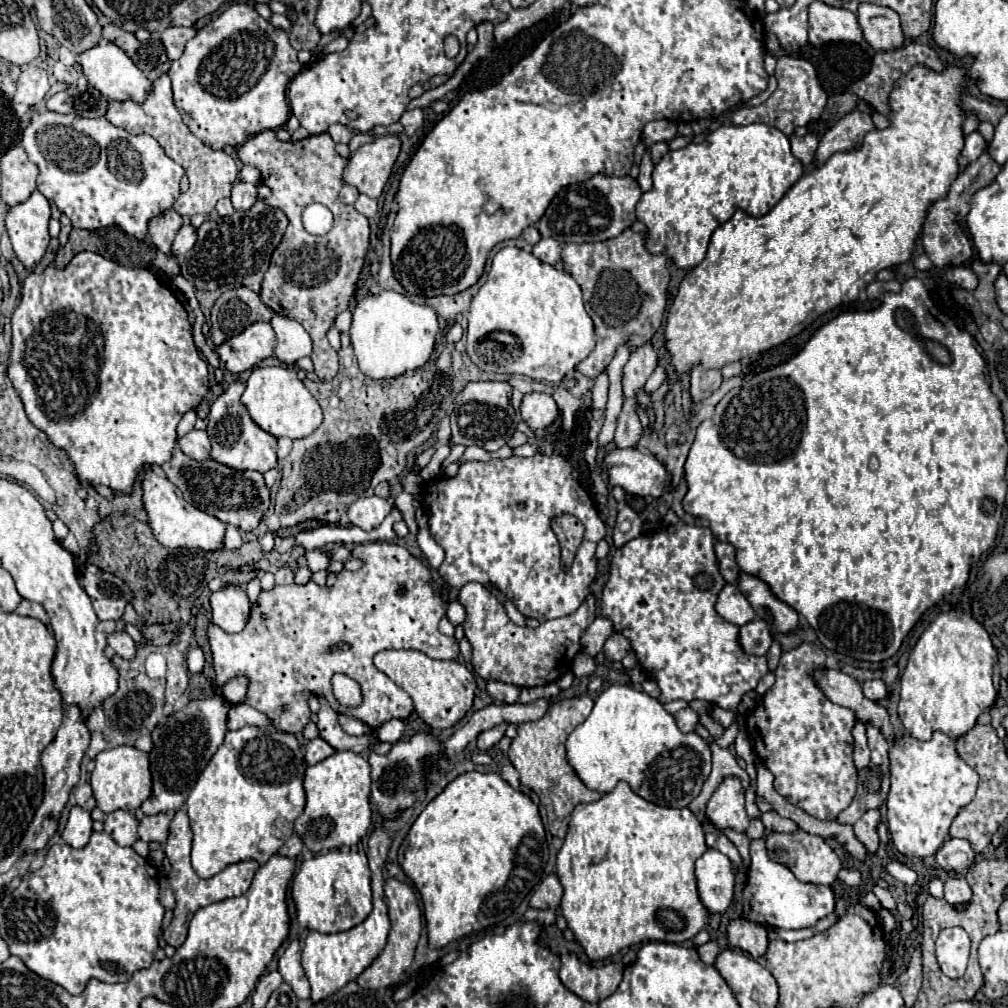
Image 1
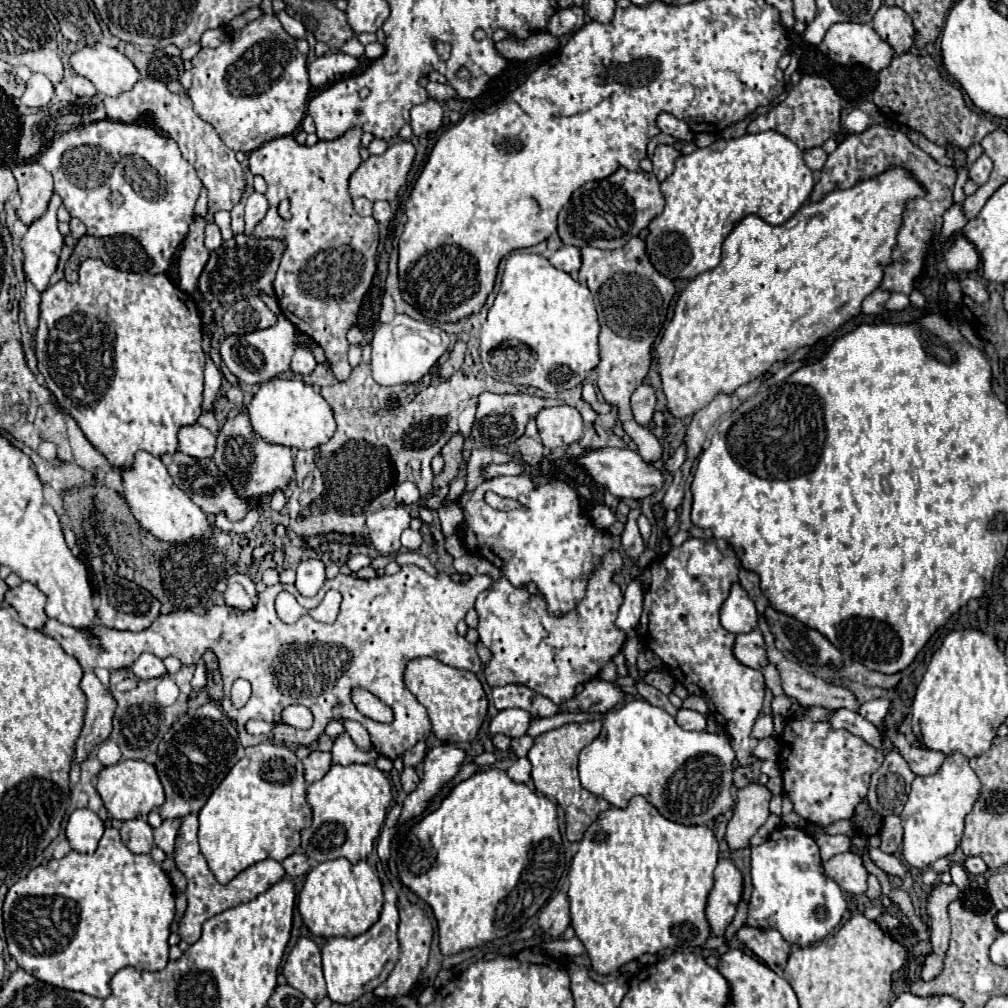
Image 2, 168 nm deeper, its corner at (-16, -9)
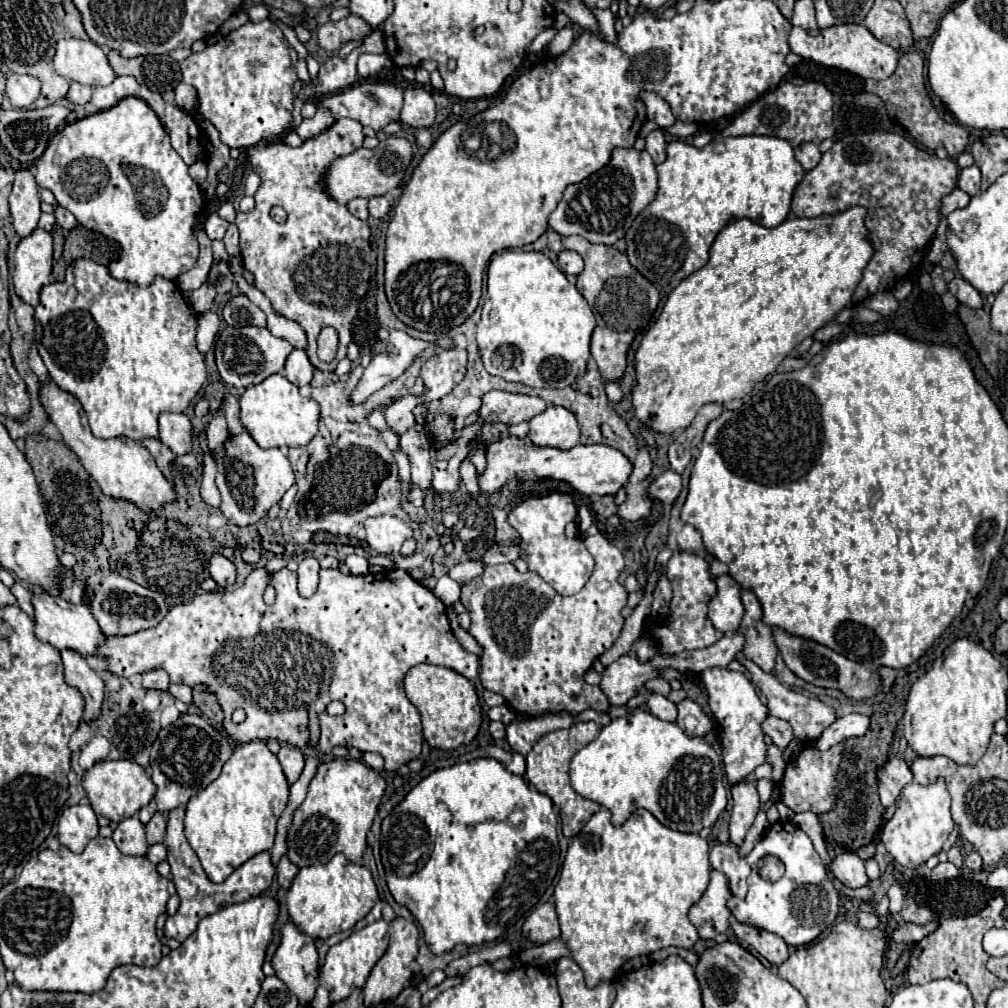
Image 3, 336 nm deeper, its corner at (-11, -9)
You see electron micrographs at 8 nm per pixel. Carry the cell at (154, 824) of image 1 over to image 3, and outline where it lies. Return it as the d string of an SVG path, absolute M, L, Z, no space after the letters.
M155 813L151 817L151 821L145 825L147 831L147 843L155 845L155 843L163 843L165 839L165 829L167 829L167 819L161 813Z

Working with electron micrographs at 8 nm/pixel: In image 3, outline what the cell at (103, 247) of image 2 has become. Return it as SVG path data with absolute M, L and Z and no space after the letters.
M75 227L67 233L65 237L65 249L63 257L55 265L57 271L57 281L65 279L65 269L75 261L75 259L91 259L99 265L109 265L111 261L117 261L121 257L121 247L117 241L107 239L101 233L89 231L85 227Z

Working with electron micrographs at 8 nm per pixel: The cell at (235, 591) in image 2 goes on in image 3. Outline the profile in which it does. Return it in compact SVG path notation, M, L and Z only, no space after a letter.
M213 555L213 557L209 559L209 573L211 573L211 577L217 581L217 585L223 587L223 589L227 589L227 591L233 589L235 583L237 583L235 565L233 565L229 559L221 557L221 555Z

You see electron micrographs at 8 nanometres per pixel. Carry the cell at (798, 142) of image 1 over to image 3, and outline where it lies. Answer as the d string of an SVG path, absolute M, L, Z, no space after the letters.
M801 143L799 147L795 147L795 159L803 165L805 171L811 171L819 163L821 153L815 143Z

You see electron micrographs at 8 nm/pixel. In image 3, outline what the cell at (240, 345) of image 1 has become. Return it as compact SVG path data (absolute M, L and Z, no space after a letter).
M227 327L215 343L215 359L221 379L231 387L249 387L265 381L269 375L281 373L287 355L293 351L291 343L269 333L265 327Z

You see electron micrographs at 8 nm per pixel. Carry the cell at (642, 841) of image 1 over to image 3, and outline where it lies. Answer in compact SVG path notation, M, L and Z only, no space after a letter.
M601 809L599 813L595 813L587 825L579 831L579 835L573 837L567 855L565 855L565 863L561 869L561 877L559 883L555 885L555 909L559 915L559 923L561 923L561 939L567 943L567 947L571 949L573 959L577 961L577 965L583 969L585 973L585 981L589 987L599 985L601 981L607 981L615 975L615 971L633 957L639 955L651 955L653 951L659 951L663 947L683 947L683 949L693 949L695 941L699 939L699 933L695 929L695 925L689 921L689 909L701 899L701 895L705 893L707 885L709 885L709 871L711 871L711 861L709 861L709 843L699 835L699 833L681 833L681 831L673 831L665 825L661 825L647 809L637 809L633 811L633 815L619 827L611 825L611 813L607 809Z

